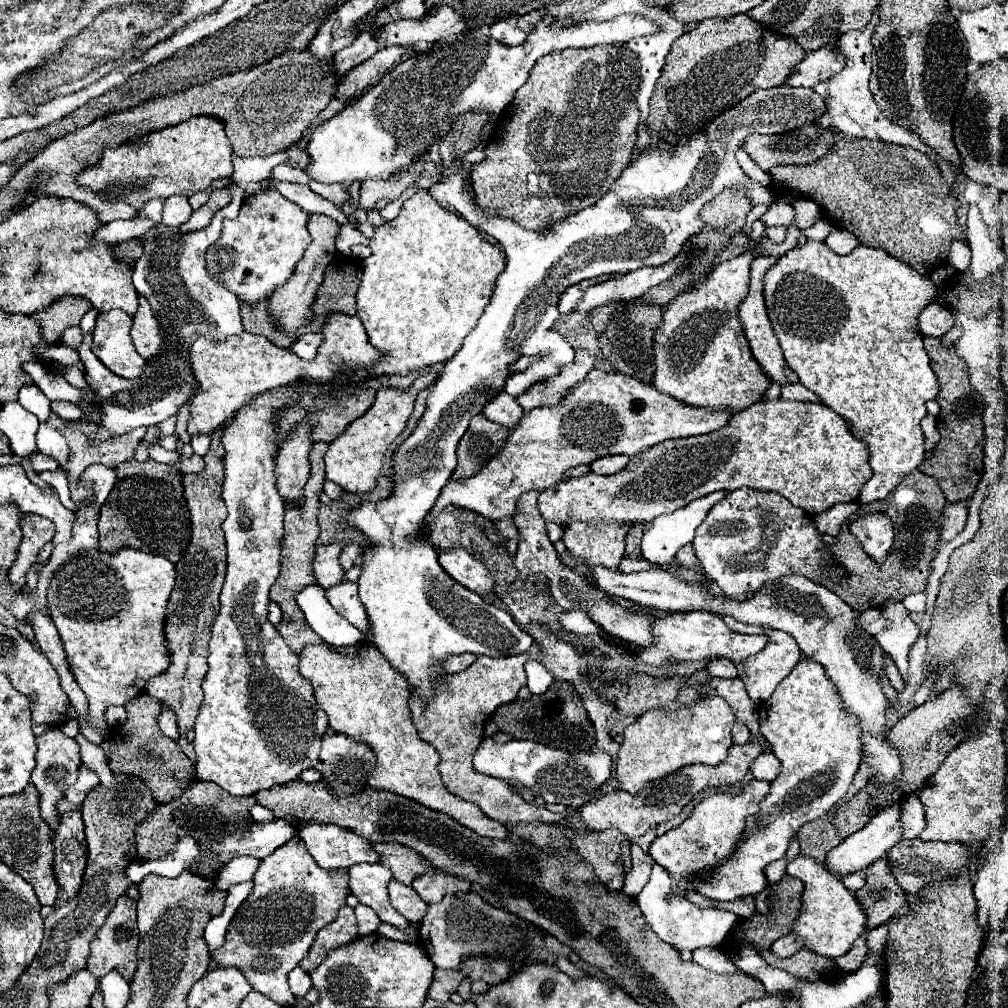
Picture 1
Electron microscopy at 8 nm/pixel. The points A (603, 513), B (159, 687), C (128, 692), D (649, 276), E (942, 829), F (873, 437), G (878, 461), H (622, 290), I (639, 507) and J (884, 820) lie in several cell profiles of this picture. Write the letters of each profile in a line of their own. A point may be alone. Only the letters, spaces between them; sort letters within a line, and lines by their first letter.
A I
B
C
D H
E
F G
J

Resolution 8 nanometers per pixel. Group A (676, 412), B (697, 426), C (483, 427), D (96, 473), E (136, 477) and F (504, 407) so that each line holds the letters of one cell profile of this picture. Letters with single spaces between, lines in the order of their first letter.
A B
C
D
E
F

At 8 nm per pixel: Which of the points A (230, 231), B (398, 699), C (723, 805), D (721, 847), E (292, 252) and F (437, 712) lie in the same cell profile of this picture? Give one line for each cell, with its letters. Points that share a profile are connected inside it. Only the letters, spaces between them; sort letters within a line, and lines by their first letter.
A E
B
C D
F

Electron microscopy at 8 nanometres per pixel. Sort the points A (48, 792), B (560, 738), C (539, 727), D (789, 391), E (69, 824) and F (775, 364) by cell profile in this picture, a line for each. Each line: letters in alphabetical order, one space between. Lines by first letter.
A
B C
D
E
F

